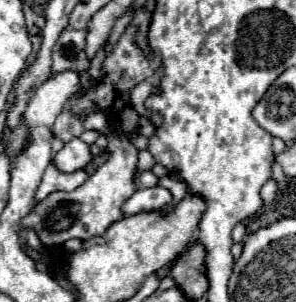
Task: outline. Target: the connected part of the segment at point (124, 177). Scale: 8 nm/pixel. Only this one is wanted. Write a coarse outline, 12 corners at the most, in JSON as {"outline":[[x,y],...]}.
{"outline":[[109,133],[109,159],[23,219],[47,249],[103,235],[137,189],[137,149]]}

